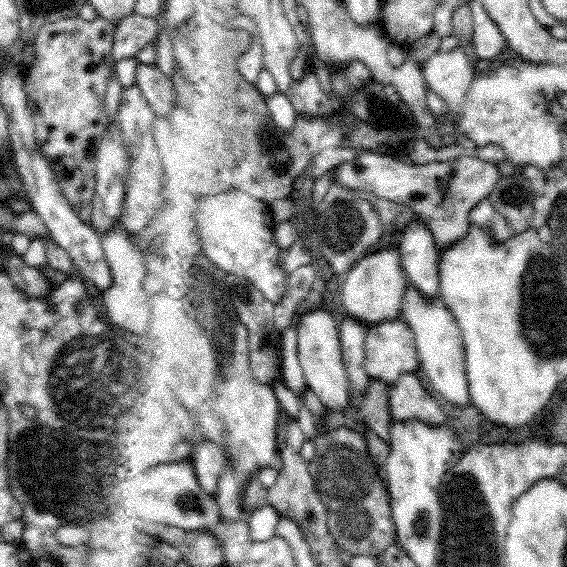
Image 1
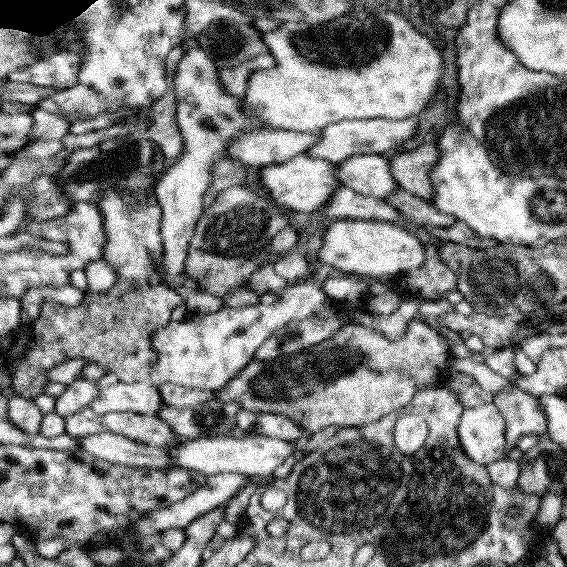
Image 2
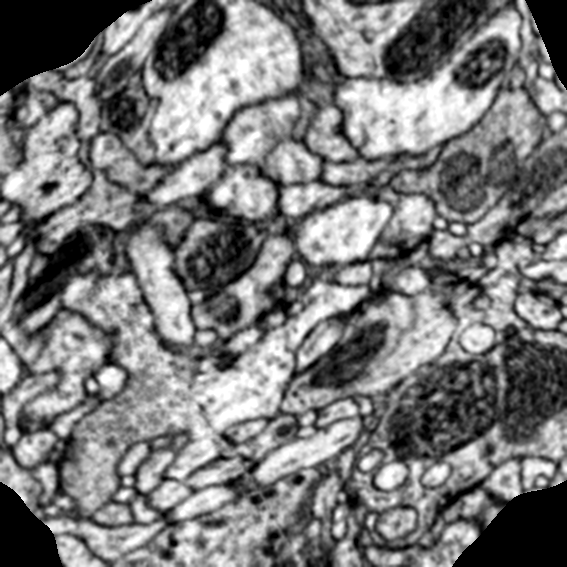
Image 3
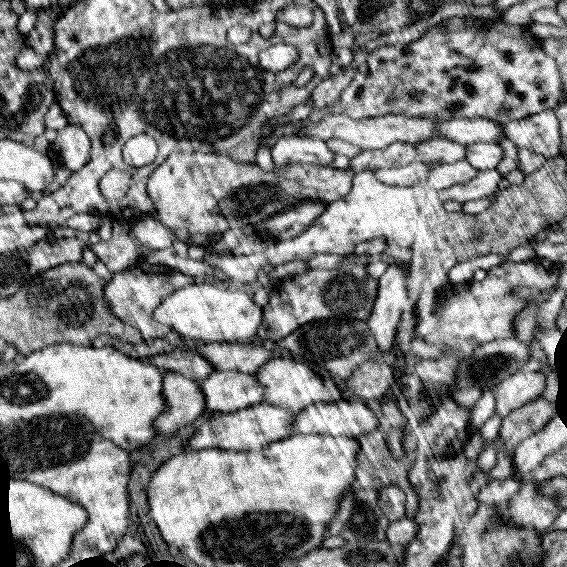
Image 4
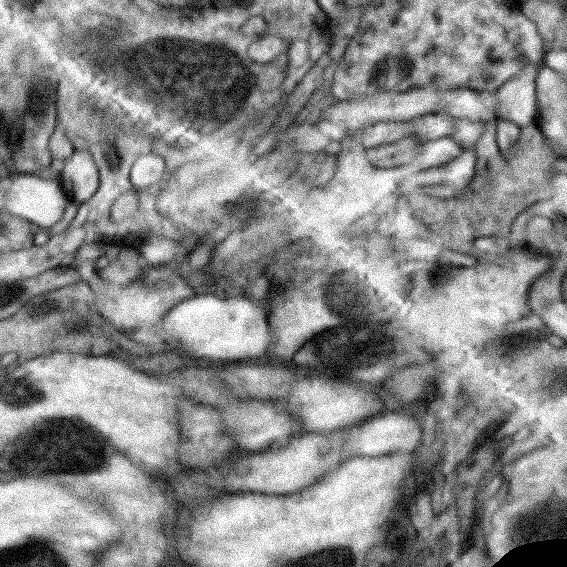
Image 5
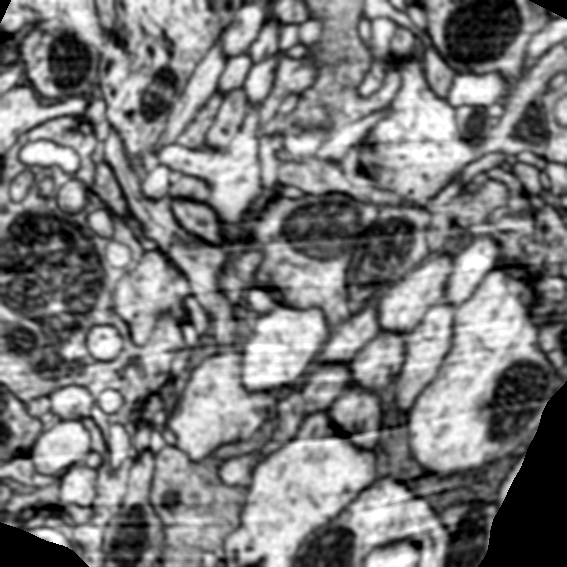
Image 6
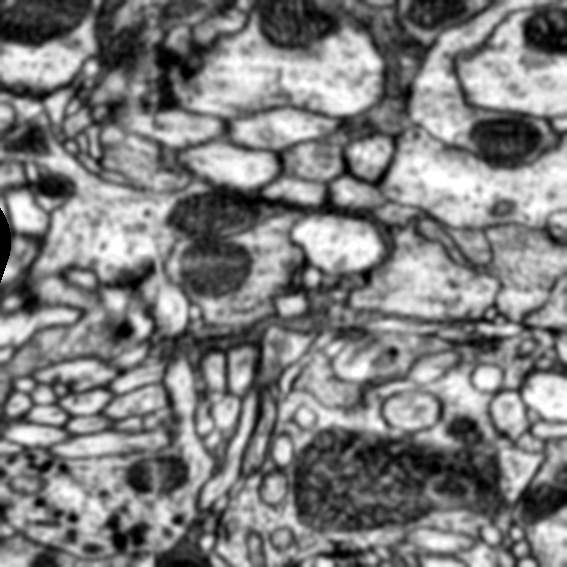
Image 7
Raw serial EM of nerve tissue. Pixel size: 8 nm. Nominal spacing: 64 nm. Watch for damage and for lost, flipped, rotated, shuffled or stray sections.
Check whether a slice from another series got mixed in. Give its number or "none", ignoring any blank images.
none

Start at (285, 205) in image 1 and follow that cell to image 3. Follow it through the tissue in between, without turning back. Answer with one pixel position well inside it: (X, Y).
(237, 343)

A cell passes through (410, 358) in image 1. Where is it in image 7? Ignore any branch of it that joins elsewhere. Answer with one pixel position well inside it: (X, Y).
(321, 162)

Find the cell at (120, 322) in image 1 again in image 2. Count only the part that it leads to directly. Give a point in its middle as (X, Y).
(257, 456)

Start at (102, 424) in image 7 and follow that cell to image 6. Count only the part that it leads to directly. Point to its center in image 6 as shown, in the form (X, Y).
(234, 74)

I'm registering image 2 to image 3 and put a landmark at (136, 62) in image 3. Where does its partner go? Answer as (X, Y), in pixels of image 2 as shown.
(265, 9)

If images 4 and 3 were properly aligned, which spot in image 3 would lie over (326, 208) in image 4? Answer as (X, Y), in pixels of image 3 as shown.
(286, 381)

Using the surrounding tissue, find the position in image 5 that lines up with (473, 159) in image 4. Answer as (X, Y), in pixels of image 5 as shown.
(453, 136)

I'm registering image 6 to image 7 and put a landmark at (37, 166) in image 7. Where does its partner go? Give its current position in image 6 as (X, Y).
(501, 119)

